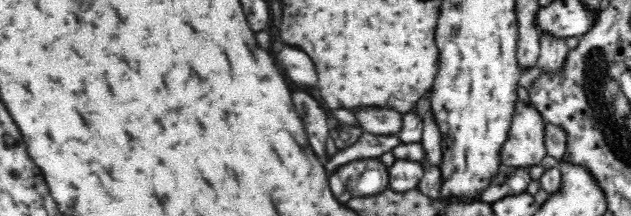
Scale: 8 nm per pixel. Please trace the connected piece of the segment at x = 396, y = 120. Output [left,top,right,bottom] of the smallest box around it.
[354,108,402,135]

